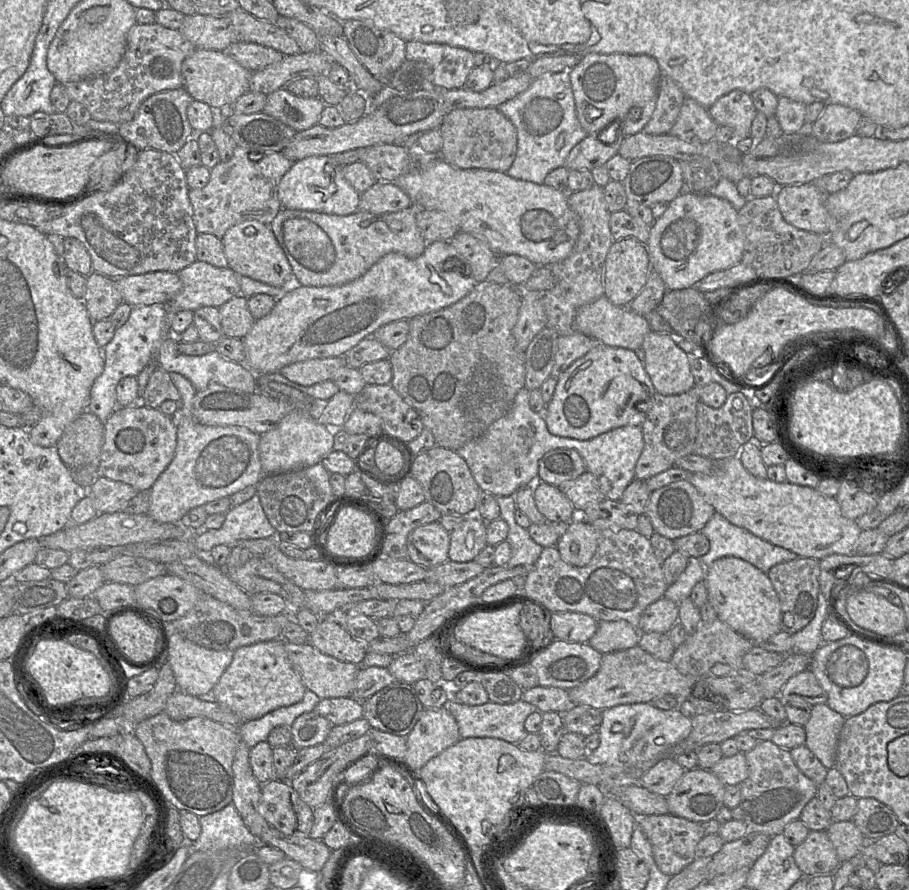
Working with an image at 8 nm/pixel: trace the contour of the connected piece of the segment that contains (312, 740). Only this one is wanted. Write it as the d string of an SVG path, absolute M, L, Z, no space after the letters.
M315 711L305 712L295 719L291 726L291 746L302 749L322 744L333 725Z

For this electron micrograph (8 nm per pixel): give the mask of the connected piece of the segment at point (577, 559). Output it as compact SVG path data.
M580 517L573 520L563 529L556 544L561 559L572 566L586 566L597 549L599 532Z

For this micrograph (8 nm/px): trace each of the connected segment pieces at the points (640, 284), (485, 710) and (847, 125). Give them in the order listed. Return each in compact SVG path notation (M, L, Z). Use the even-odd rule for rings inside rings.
M632 237L615 240L606 256L604 295L617 306L628 306L644 287L650 265L645 244Z
M450 690L450 700L446 703L446 708L455 718L460 738L498 738L512 744L518 744L526 734L524 723L526 718L533 712L538 711L533 704L518 700L514 703L498 704L492 701L480 705L467 705L460 703L452 697Z
M842 104L827 105L813 123L813 136L822 142L838 142L856 135L862 114Z

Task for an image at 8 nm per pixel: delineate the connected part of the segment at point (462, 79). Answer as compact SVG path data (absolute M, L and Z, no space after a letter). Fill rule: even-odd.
M407 41L405 51L406 60L423 61L432 67L434 87L462 88L475 67L474 53L462 47Z

